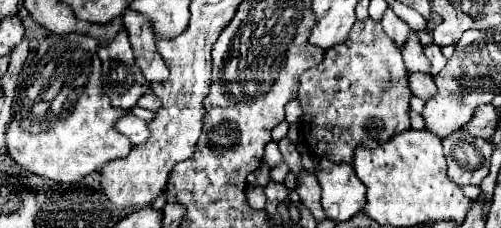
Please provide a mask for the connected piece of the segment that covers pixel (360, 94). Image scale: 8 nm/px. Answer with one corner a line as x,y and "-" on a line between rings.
373,18
357,20
341,46
325,52
321,64
301,76
299,104
303,108
303,138
313,156
353,164
355,148
377,148
391,136
409,130
409,82
401,50
389,42

